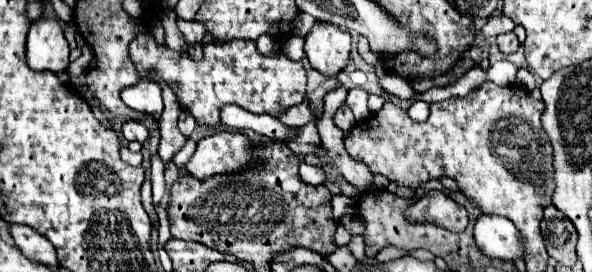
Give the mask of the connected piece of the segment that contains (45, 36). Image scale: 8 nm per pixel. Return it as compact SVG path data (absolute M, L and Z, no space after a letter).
M39 18L31 24L27 32L25 56L31 70L49 70L55 74L65 72L69 64L69 44L57 20Z

